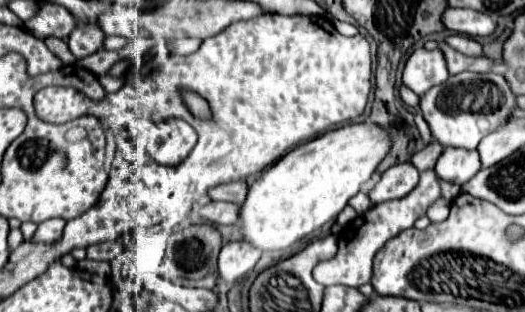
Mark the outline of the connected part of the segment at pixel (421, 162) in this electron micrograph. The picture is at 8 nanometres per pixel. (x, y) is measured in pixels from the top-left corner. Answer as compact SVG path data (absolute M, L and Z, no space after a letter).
M432 142L432 144L428 144L424 150L416 152L416 154L410 158L410 162L418 168L418 172L432 170L440 154L442 154L442 146L440 146L438 142Z

